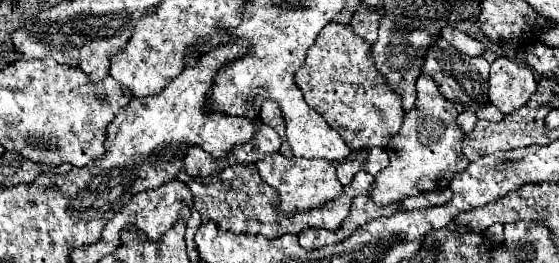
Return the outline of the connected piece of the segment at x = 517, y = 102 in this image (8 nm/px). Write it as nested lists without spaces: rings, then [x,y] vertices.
[[[498,56],[490,68],[490,102],[502,112],[512,114],[526,106],[530,96],[536,92],[536,78],[530,66]]]

